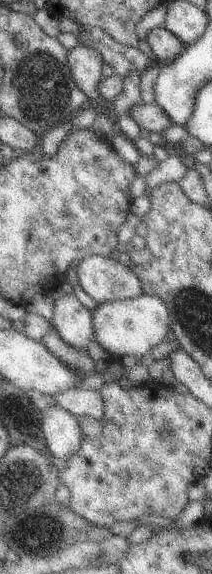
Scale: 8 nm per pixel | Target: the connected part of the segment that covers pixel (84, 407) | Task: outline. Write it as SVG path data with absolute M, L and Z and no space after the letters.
M69 388L53 397L57 404L78 418L93 417L101 421L105 413L105 401L103 401L99 390L85 391L85 389Z

